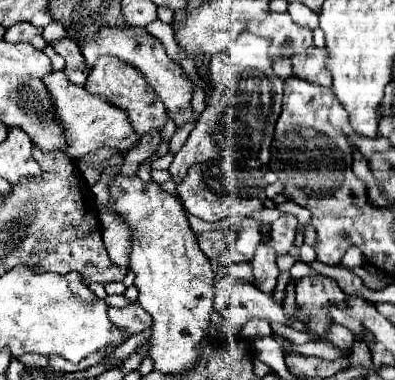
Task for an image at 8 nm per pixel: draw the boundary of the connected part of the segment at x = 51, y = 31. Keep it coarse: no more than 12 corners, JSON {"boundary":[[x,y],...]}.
{"boundary":[[57,20],[43,28],[47,44],[65,38],[63,26]]}

